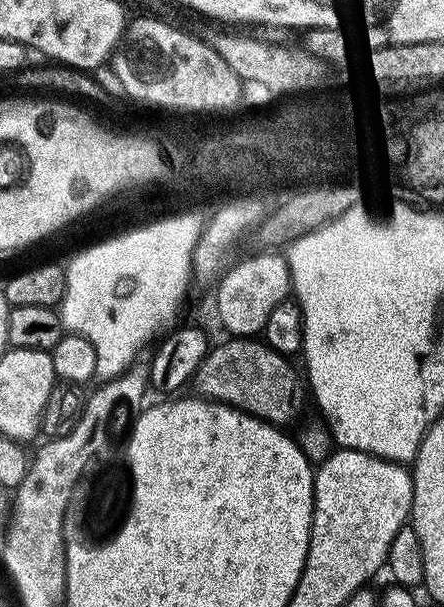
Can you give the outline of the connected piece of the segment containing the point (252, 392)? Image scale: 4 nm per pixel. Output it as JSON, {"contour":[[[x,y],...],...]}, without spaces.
{"contour":[[[233,337],[225,340],[229,341],[214,344],[203,359],[199,376],[193,381],[196,394],[206,401],[240,409],[270,425],[289,427],[285,425],[296,419],[305,397],[307,401],[307,385],[299,369],[297,374],[294,362],[270,349],[261,339]]]}

